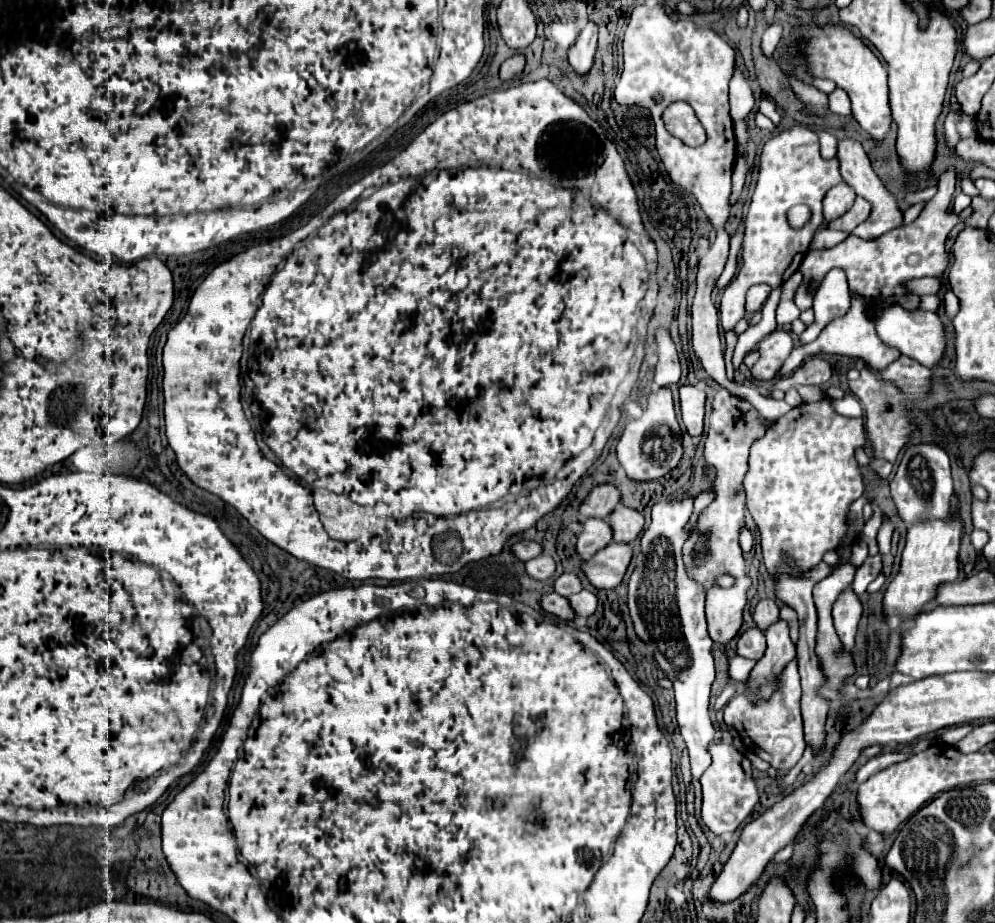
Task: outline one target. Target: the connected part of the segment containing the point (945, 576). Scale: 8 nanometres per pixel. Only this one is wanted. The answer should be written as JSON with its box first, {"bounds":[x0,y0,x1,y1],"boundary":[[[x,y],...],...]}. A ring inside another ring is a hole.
{"bounds":[884,495,962,617],"boundary":[[[958,495],[950,499],[950,517],[948,519],[924,519],[916,521],[908,527],[906,545],[902,551],[900,571],[888,585],[884,593],[884,613],[886,617],[900,615],[910,617],[920,613],[920,609],[934,597],[936,587],[940,583],[952,583],[960,577],[958,571],[958,549],[962,539],[962,519],[960,519],[960,505]]]}

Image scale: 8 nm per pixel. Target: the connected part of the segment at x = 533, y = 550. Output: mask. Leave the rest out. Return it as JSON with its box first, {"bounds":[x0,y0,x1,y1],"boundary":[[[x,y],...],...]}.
{"bounds":[512,541,542,561],"boundary":[[[516,541],[512,545],[512,553],[520,559],[520,561],[528,561],[532,557],[536,557],[542,551],[542,547],[534,541]]]}

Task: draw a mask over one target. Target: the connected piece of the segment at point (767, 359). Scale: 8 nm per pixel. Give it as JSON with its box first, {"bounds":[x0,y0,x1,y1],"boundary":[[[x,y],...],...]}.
{"bounds":[750,329,794,381],"boundary":[[[776,329],[759,343],[760,358],[750,371],[756,381],[770,381],[780,369],[782,361],[794,349],[792,333],[786,329]]]}

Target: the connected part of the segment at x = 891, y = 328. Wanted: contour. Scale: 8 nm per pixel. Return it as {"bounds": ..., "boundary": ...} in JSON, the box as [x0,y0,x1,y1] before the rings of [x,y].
{"bounds":[876,305,946,367],"boundary":[[[892,305],[892,307],[884,309],[884,313],[876,319],[876,333],[884,341],[884,345],[898,349],[902,355],[912,357],[926,367],[932,367],[940,361],[940,357],[944,353],[944,345],[946,345],[944,327],[936,313],[922,311],[922,309],[908,311],[908,309],[902,309],[900,305]]]}

